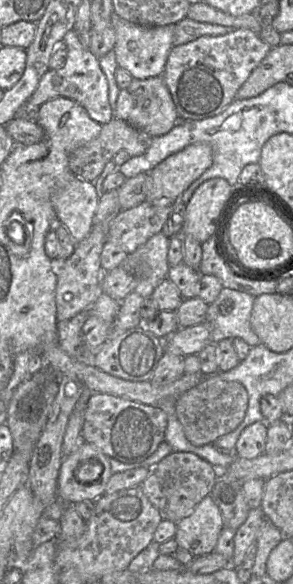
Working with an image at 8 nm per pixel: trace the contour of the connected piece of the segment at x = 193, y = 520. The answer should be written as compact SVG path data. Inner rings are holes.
M206 496L185 518L177 522L175 540L194 557L215 551L224 519L213 498Z

